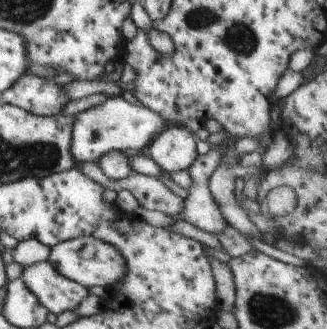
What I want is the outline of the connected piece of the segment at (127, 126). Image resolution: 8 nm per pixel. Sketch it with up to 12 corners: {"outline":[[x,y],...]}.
{"outline":[[107,99],[77,113],[75,163],[139,152],[163,127],[160,113]]}

